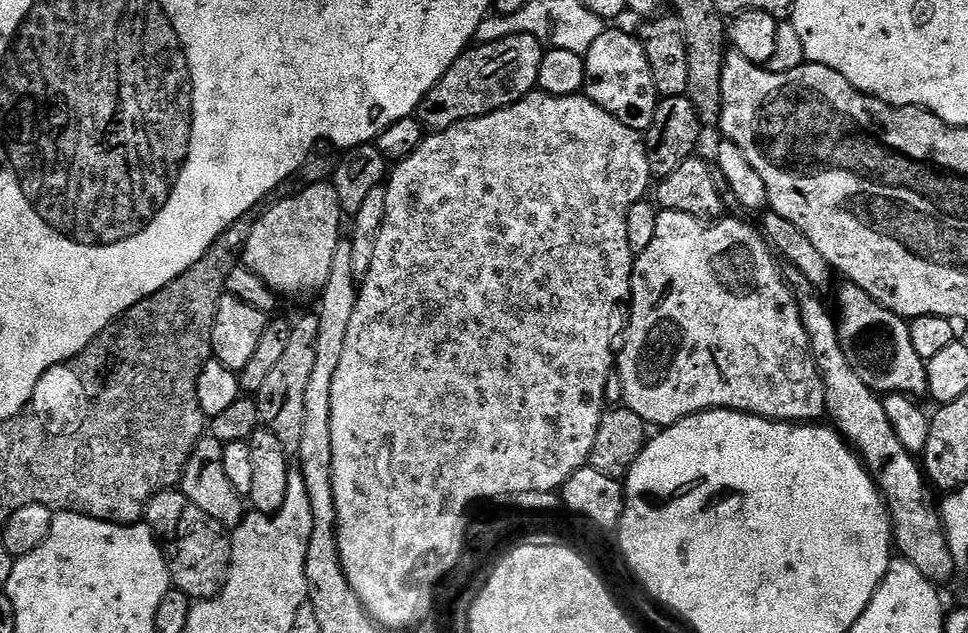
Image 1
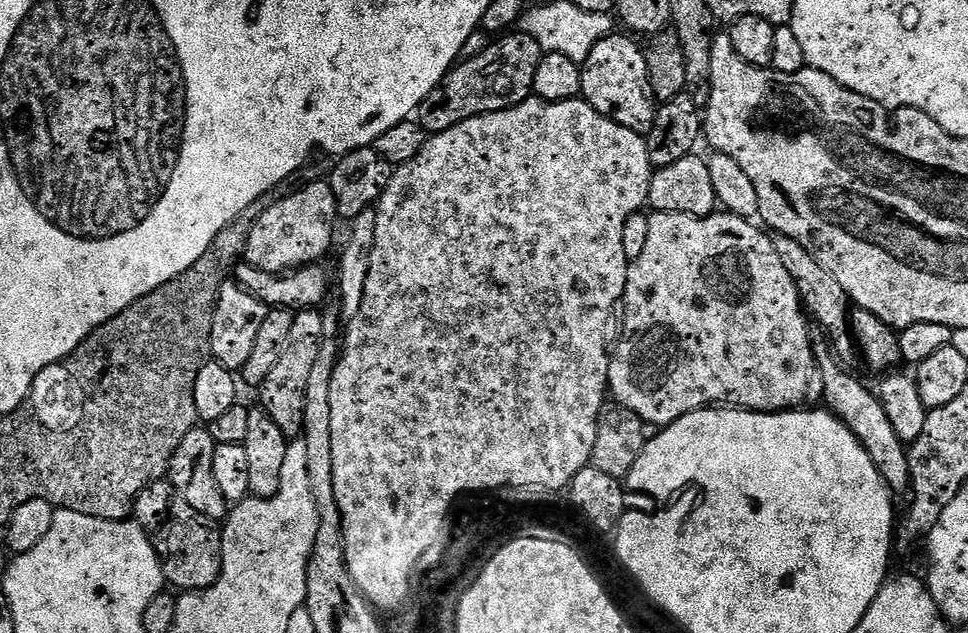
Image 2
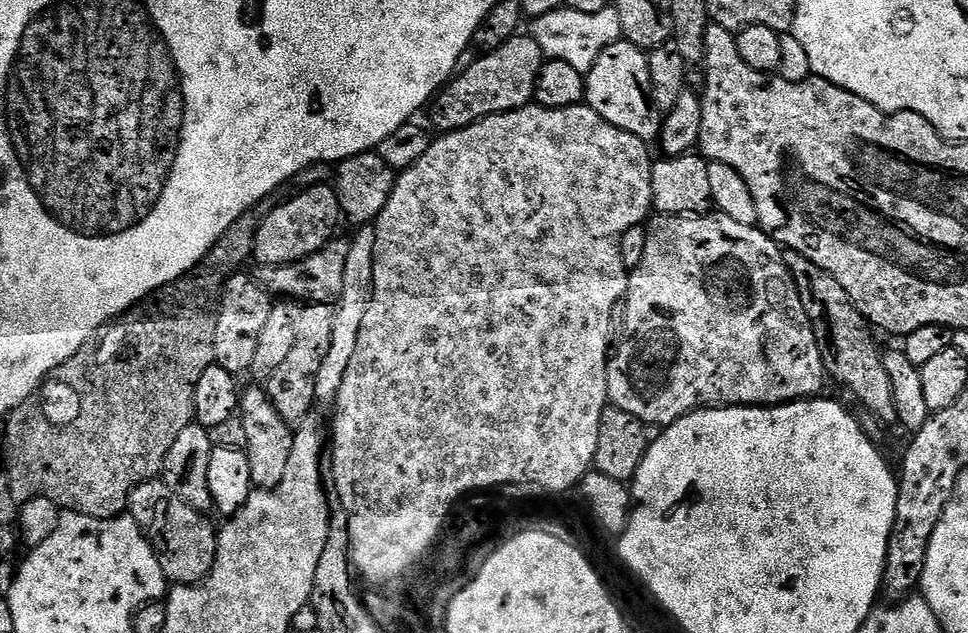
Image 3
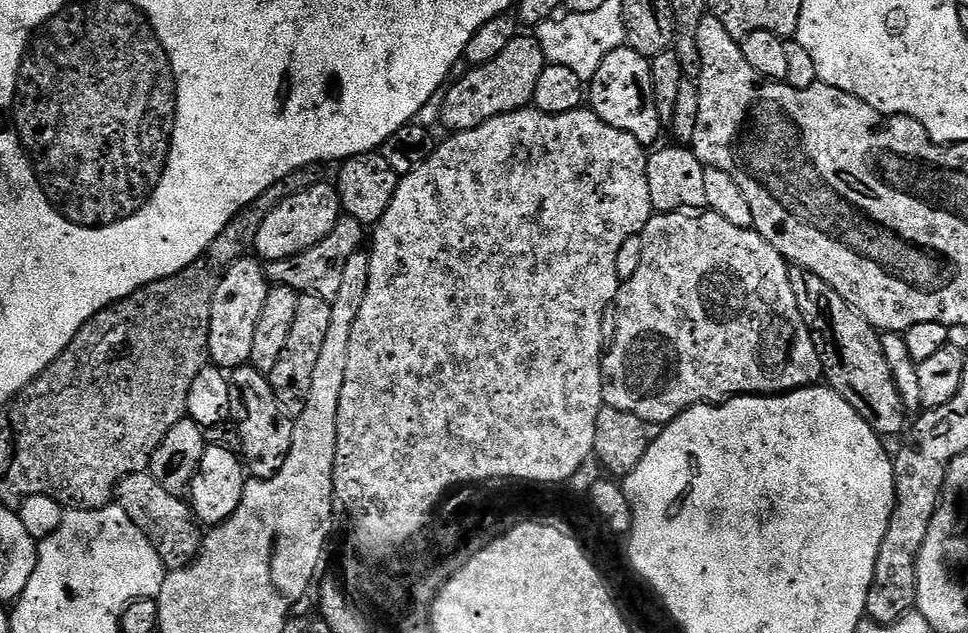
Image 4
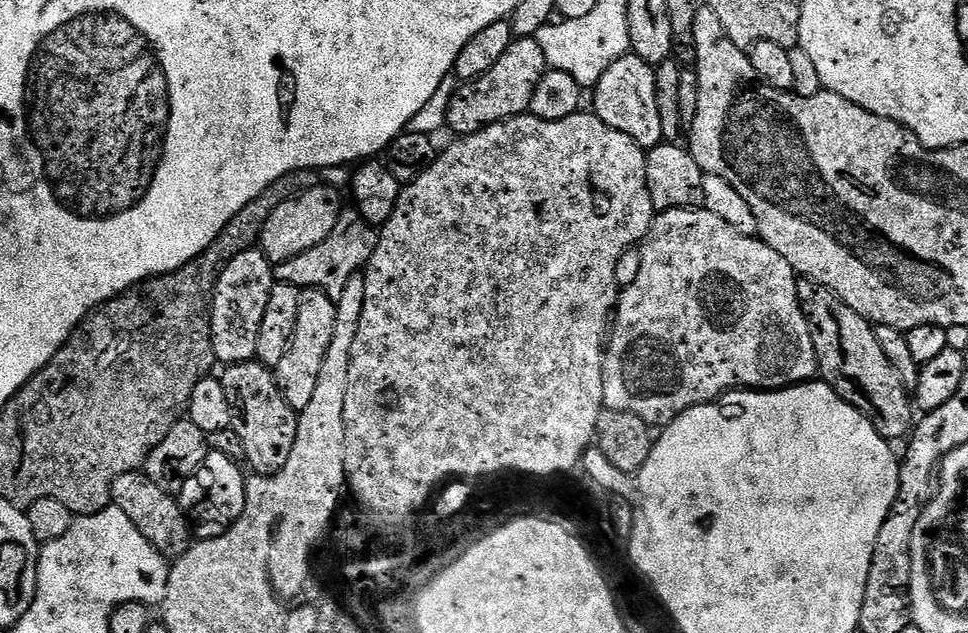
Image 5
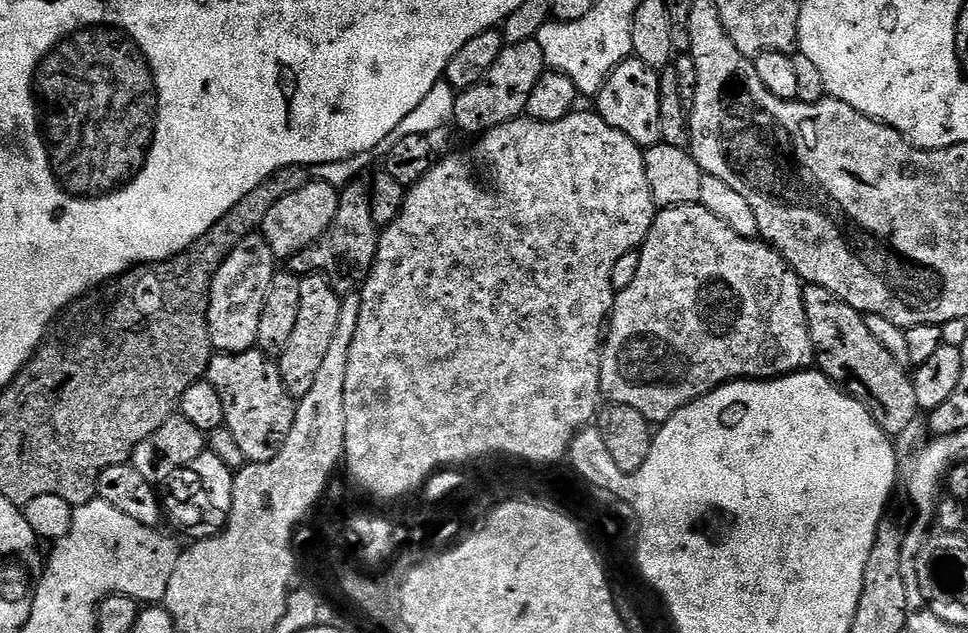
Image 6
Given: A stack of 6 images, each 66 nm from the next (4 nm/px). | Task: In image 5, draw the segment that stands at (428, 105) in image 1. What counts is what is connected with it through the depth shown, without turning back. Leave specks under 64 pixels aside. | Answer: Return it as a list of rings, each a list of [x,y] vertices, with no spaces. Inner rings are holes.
[[[513,39],[506,54],[502,54],[502,58],[498,58],[498,62],[494,62],[494,66],[482,74],[482,78],[461,83],[460,89],[449,98],[449,130],[456,132],[452,134],[457,137],[469,136],[512,116],[525,115],[530,98],[534,98],[534,89],[538,87],[538,82],[542,82],[547,71],[546,54],[542,54],[542,46],[538,46],[536,39]]]

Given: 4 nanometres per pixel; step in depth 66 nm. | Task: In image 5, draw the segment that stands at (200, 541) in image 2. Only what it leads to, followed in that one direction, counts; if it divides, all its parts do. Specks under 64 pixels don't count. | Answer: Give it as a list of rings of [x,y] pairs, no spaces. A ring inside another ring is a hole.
[[[143,471],[127,472],[114,478],[112,504],[118,510],[122,510],[122,514],[126,514],[126,518],[130,518],[130,522],[134,522],[134,526],[138,526],[138,530],[142,530],[144,537],[165,558],[175,558],[184,553],[193,543],[194,532],[190,527],[188,517],[180,508],[179,499],[173,493],[171,496],[167,492],[168,490],[165,485],[153,482]]]

